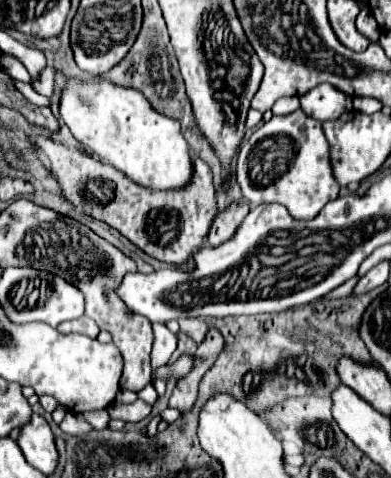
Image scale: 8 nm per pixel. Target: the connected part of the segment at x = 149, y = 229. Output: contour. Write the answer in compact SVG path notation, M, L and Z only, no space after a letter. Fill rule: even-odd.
M41 135L33 143L49 157L51 175L57 177L69 203L81 207L81 211L89 213L89 217L105 221L153 259L181 265L205 243L209 227L217 215L217 199L213 189L213 173L199 157L193 157L193 181L189 181L185 189L161 193L129 181L129 177L125 177L113 165L87 153L69 149L51 137Z

